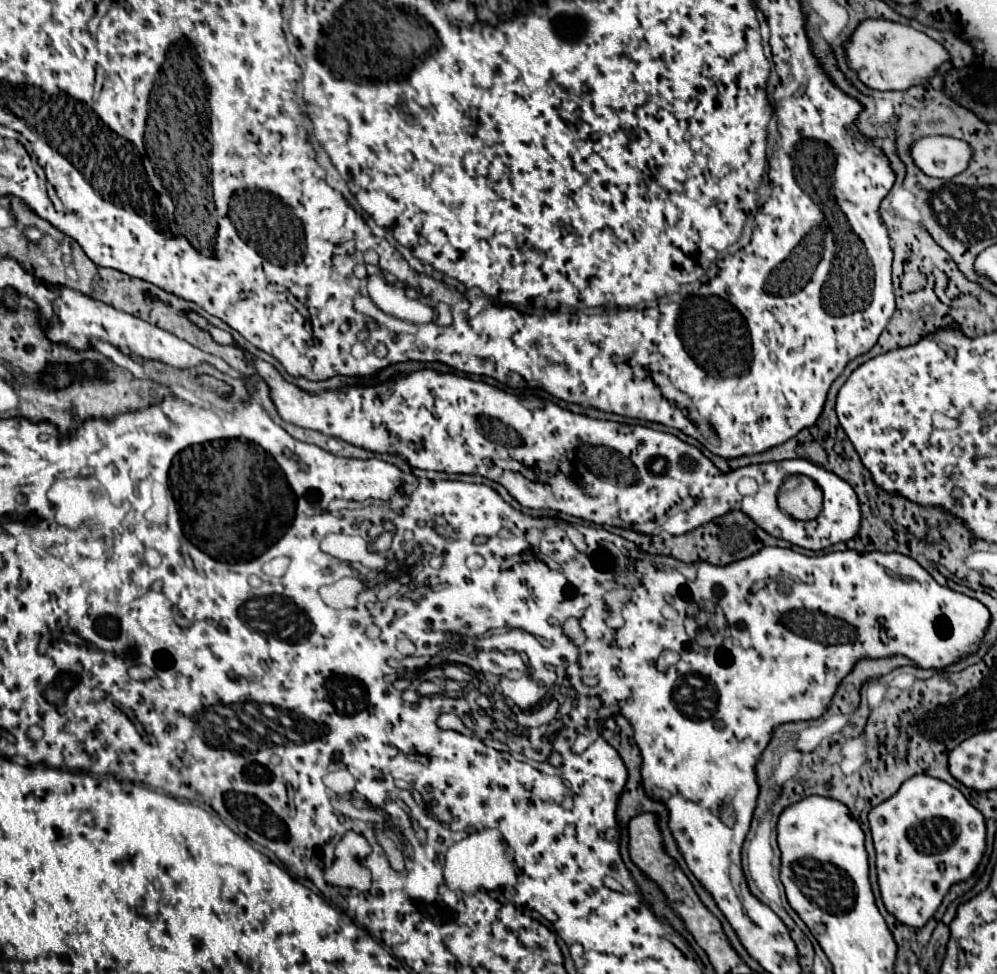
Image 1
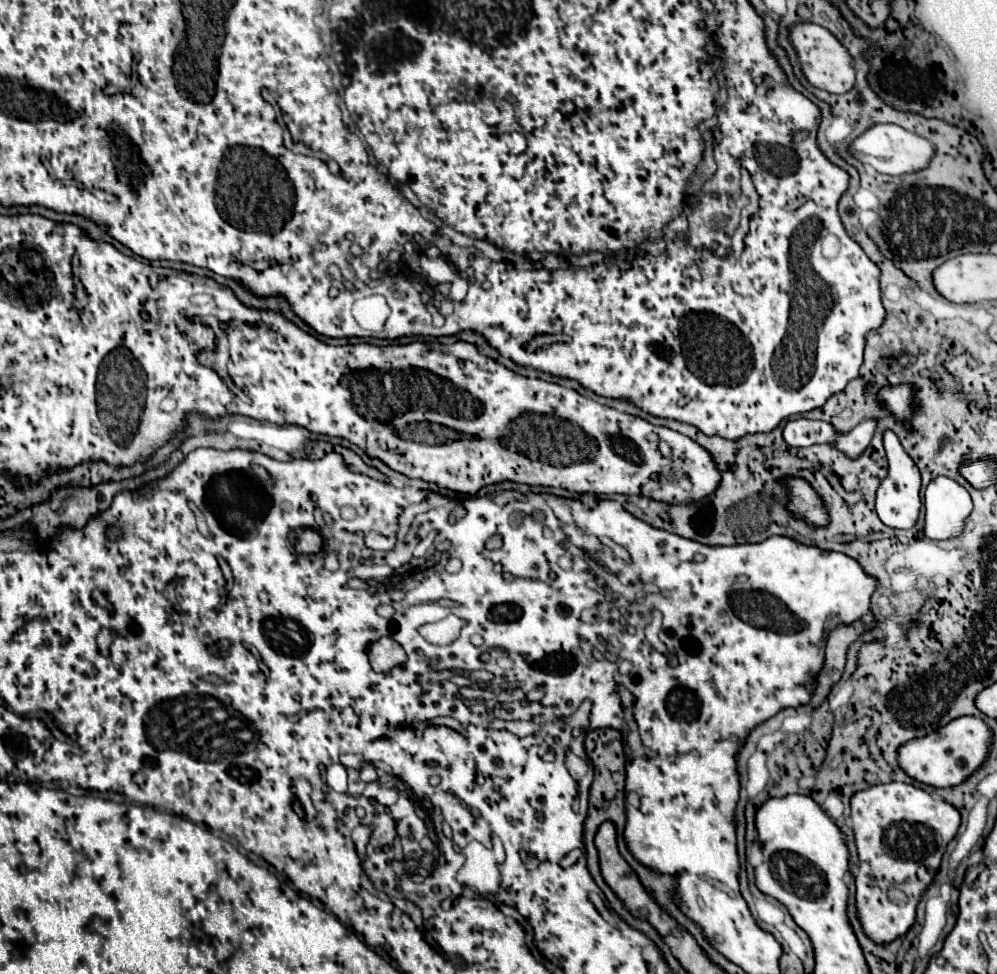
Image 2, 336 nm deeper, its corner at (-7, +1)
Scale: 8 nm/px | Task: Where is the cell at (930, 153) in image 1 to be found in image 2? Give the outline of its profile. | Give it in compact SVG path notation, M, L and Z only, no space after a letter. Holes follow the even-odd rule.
M872 125L850 143L848 151L860 163L870 165L878 173L886 173L886 175L904 175L904 173L920 171L930 163L934 155L934 147L928 139L918 137L916 133L910 133L898 125Z

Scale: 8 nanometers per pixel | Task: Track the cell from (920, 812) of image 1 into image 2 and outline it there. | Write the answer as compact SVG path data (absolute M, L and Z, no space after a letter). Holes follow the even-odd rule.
M884 783L874 785L864 791L856 791L850 797L850 823L856 839L860 869L856 873L856 911L858 919L862 923L862 931L868 939L876 941L878 945L884 945L888 941L894 941L896 937L902 937L912 925L916 915L916 905L920 901L922 889L926 889L932 883L932 877L936 875L942 853L950 839L954 839L958 827L960 827L960 813L946 803L944 799L934 799L926 791L914 785L906 783ZM890 889L904 893L904 903L898 903L896 899L890 899Z

